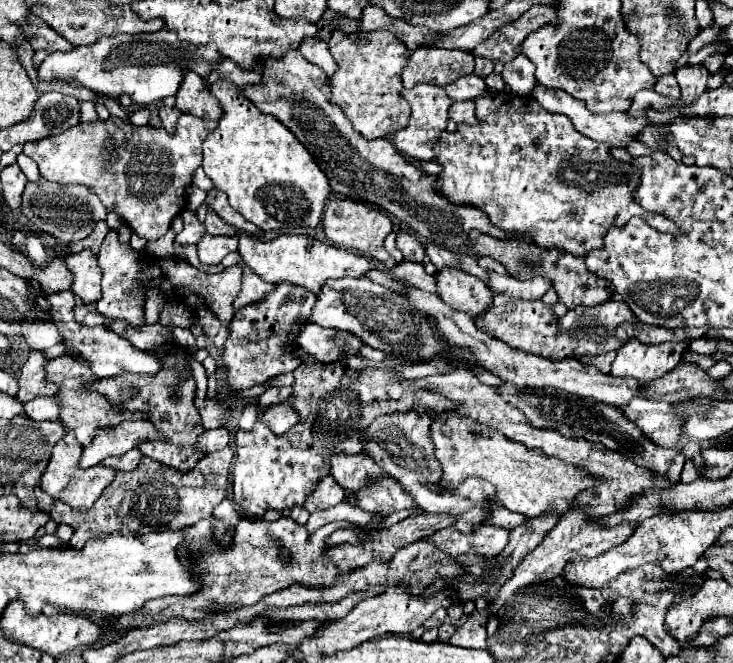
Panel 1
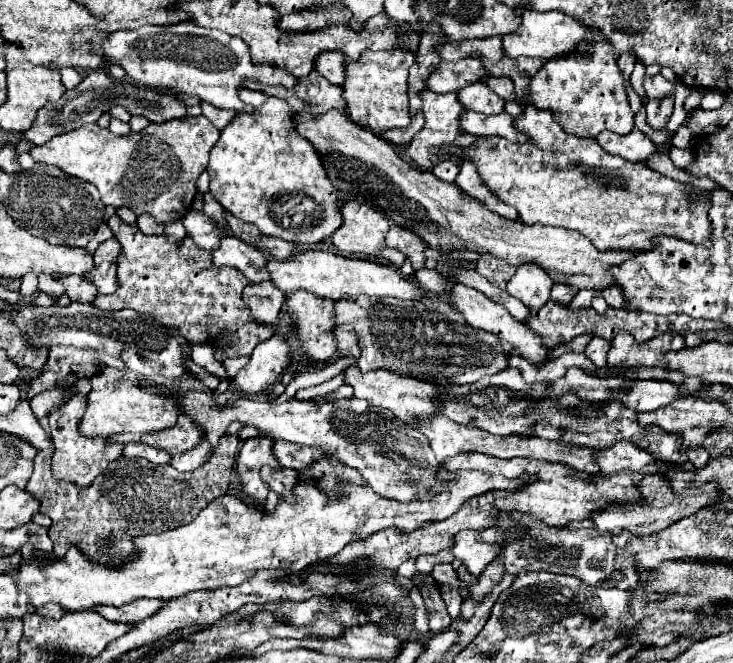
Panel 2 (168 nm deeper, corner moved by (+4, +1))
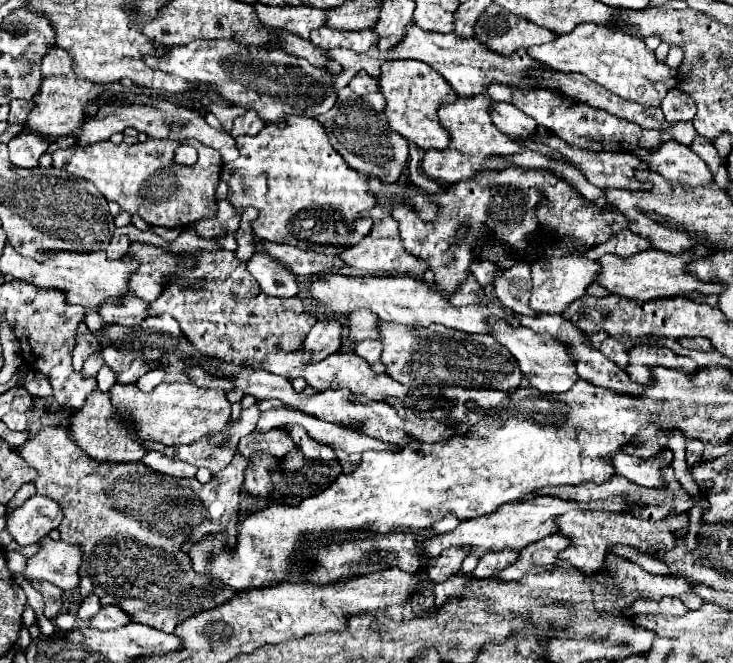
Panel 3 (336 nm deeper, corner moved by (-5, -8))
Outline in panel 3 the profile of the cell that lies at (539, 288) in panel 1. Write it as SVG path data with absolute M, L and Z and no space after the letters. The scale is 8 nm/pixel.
M567 255L565 259L539 259L537 263L531 263L531 309L537 313L563 313L573 301L587 293L587 287L595 283L599 271L601 265L587 259L585 255Z

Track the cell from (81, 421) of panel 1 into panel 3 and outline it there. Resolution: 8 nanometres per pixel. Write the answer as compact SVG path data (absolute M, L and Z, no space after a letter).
M135 383L115 385L111 399L119 411L129 415L135 433L143 441L163 441L165 445L195 443L205 435L219 433L231 417L231 403L225 391L199 389L191 383L161 383L151 393L143 393Z

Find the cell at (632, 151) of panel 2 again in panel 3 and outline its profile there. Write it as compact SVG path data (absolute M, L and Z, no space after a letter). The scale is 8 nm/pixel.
M675 139L659 145L657 151L635 149L635 153L653 163L653 171L661 173L667 181L679 181L693 187L703 187L713 183L713 175L707 163L693 153L689 147L677 143Z

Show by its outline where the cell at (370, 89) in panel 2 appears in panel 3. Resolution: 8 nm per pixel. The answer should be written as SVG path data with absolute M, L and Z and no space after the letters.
M385 61L381 67L379 77L379 91L385 95L387 107L385 117L393 131L401 133L407 141L413 141L419 149L447 149L449 147L449 133L439 123L437 111L441 105L453 103L457 93L449 83L445 83L443 75L433 71L433 67L421 61Z

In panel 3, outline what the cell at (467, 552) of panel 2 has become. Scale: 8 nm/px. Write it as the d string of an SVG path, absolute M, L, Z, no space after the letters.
M553 533L553 535L547 535L547 537L540 541L531 543L529 547L523 547L519 551L519 559L517 563L509 565L503 573L501 573L501 579L505 581L515 581L515 579L521 579L523 573L527 573L531 567L543 567L547 571L551 571L553 567L559 567L561 565L561 559L559 559L559 553L563 549L567 549L571 545L571 539L561 535L561 533Z

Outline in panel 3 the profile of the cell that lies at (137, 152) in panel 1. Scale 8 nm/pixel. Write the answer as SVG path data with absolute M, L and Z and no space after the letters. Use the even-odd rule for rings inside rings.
M153 139L135 145L113 145L111 141L73 145L69 149L57 149L53 153L53 165L65 169L71 175L91 181L107 201L119 203L121 209L139 215L149 225L161 227L187 227L201 219L217 215L215 189L223 169L221 155L211 147L197 141L172 141ZM180 144L193 145L199 151L199 161L193 167L179 167L173 161L173 151ZM161 197L161 199L159 199Z

